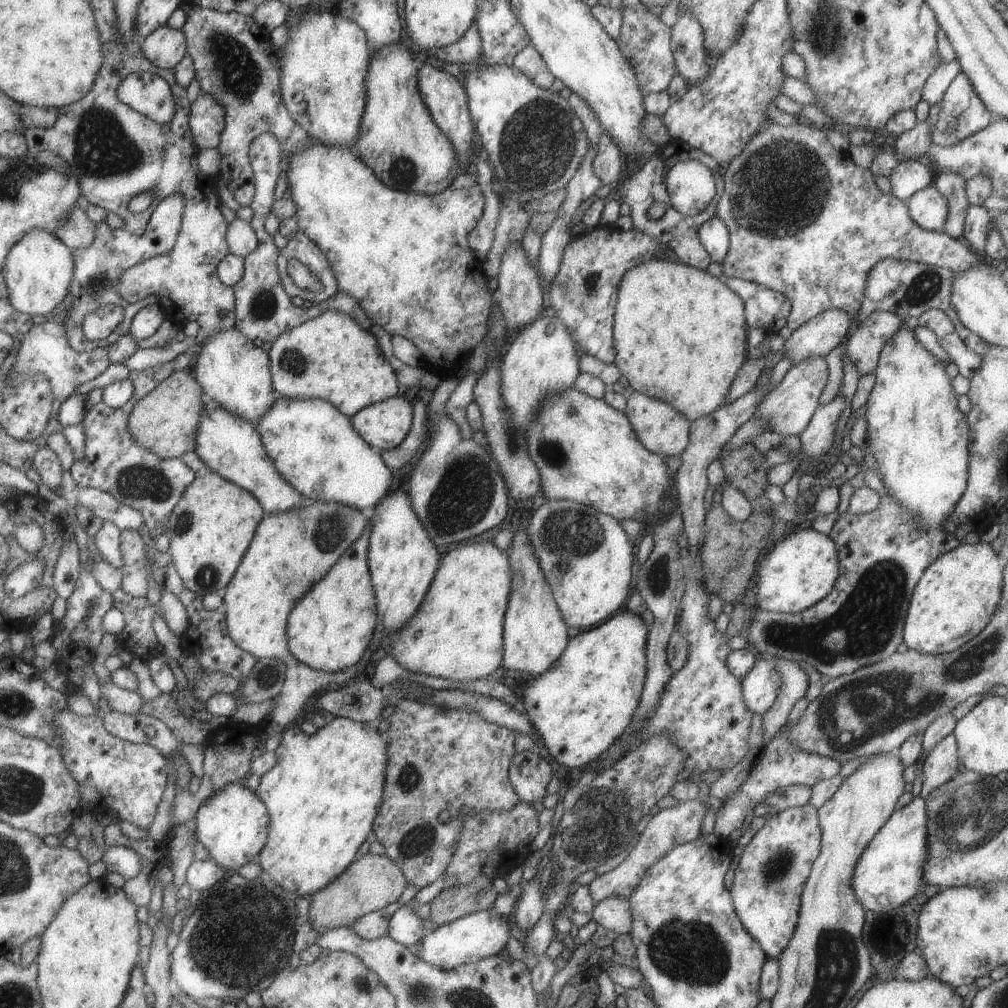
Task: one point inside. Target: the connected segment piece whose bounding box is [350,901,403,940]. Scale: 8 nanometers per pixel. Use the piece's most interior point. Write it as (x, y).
(374, 925)

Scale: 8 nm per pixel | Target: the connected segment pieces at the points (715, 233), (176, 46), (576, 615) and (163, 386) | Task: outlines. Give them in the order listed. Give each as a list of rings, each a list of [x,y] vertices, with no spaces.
[[[714,215],[700,225],[698,234],[700,242],[711,256],[711,262],[722,264],[730,246],[729,230],[726,223]]]
[[[168,25],[158,27],[140,43],[142,54],[161,69],[173,69],[187,55],[186,47],[184,33]]]
[[[562,499],[546,500],[531,516],[529,539],[564,622],[586,630],[614,616],[628,598],[634,562],[632,539],[621,522],[591,506]]]
[[[192,368],[172,371],[152,392],[141,398],[128,419],[130,434],[137,443],[163,459],[182,457],[195,450],[198,423],[201,421],[204,392]]]

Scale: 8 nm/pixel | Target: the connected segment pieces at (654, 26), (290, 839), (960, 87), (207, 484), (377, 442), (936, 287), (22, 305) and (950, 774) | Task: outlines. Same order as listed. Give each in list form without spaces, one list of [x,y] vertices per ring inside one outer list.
[[[642,2],[634,7],[622,8],[620,11],[623,25],[617,45],[633,68],[639,89],[644,95],[666,91],[670,81],[677,75],[676,61],[671,49],[671,29]]]
[[[335,717],[334,720],[319,728],[316,733],[310,735],[302,731],[298,725],[292,725],[284,730],[281,734],[280,744],[274,752],[277,758],[275,765],[261,776],[260,784],[257,788],[258,796],[268,809],[271,821],[266,844],[258,854],[256,861],[260,864],[263,872],[276,884],[294,893],[295,896],[310,898],[317,890],[323,889],[327,884],[337,879],[339,874],[354,862],[358,848],[362,846],[368,834],[373,832],[374,819],[379,813],[379,806],[383,801],[383,788],[387,771],[387,742],[386,735],[380,733],[378,729],[370,728],[368,723],[358,722],[346,717]]]
[[[962,70],[954,77],[950,86],[944,93],[939,119],[933,133],[931,134],[932,142],[941,147],[951,147],[962,142],[966,137],[984,130],[993,120],[994,114],[988,110],[984,101],[974,90],[970,79]]]
[[[214,472],[206,474],[204,477],[196,477],[196,480],[190,483],[190,486],[182,493],[178,504],[173,508],[166,532],[171,542],[170,554],[184,586],[203,597],[227,588],[254,538],[258,523],[265,515],[257,498],[241,486]]]
[[[400,396],[365,406],[351,416],[358,434],[376,449],[396,448],[407,437],[413,423],[413,406]]]
[[[886,257],[869,272],[865,295],[859,313],[854,318],[854,326],[863,325],[876,311],[888,311],[899,316],[912,330],[920,325],[920,316],[930,309],[943,310],[952,322],[958,322],[959,316],[951,303],[952,283],[953,272],[946,267]]]
[[[34,227],[9,250],[2,272],[12,306],[35,320],[43,319],[68,297],[73,279],[74,259],[69,249],[54,233]]]
[[[952,732],[936,744],[923,762],[923,785],[920,796],[925,800],[933,790],[952,780],[962,770],[957,738]]]

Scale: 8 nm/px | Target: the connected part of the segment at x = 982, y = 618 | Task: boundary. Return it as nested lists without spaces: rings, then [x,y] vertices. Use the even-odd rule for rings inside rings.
[[[978,537],[930,563],[911,596],[903,630],[906,646],[924,654],[948,654],[978,636],[997,611],[1003,589],[1003,566],[997,547]]]

